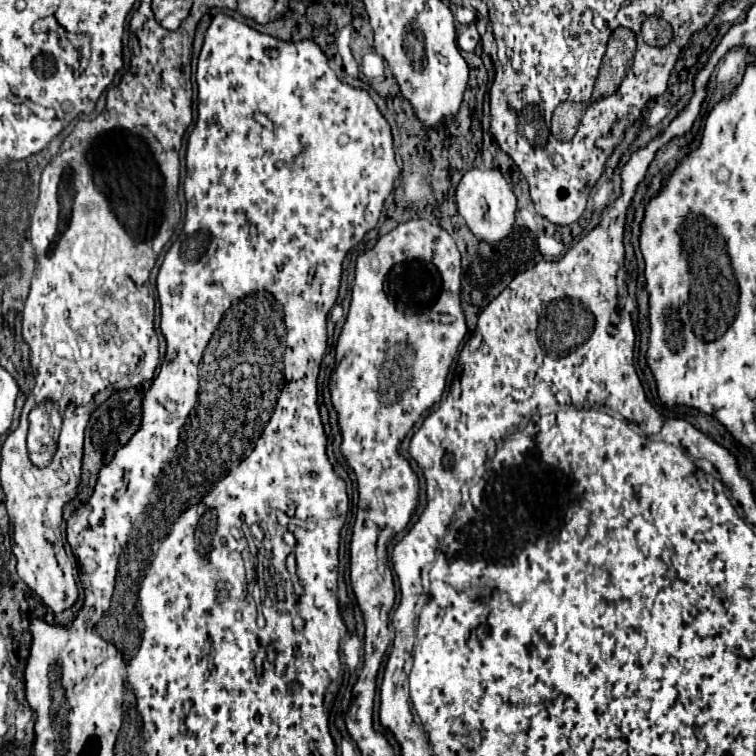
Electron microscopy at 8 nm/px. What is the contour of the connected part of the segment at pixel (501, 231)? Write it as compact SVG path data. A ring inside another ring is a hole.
M498 169L466 171L456 189L456 205L458 205L458 213L466 217L470 231L488 243L496 243L512 231L514 213L516 213L516 197L512 193L512 187L506 183L506 179L502 177Z

